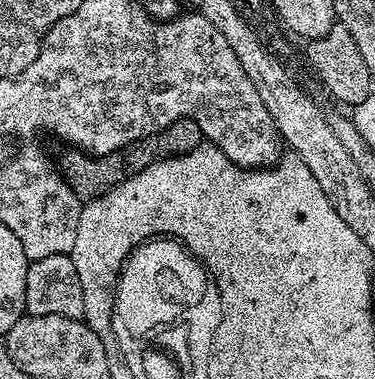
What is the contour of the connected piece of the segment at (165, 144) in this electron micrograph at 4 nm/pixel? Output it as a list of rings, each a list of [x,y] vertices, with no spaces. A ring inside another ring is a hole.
[[[177,120],[164,132],[158,132],[155,138],[131,144],[128,148],[112,152],[109,156],[94,156],[80,150],[69,150],[69,153],[59,160],[59,171],[78,200],[88,202],[107,194],[112,188],[119,186],[127,178],[139,174],[157,160],[165,160],[168,156],[182,156],[195,150],[202,140],[201,127],[194,120]]]

